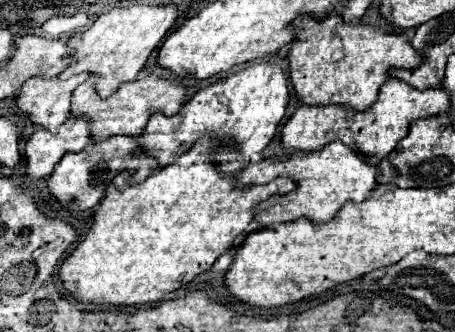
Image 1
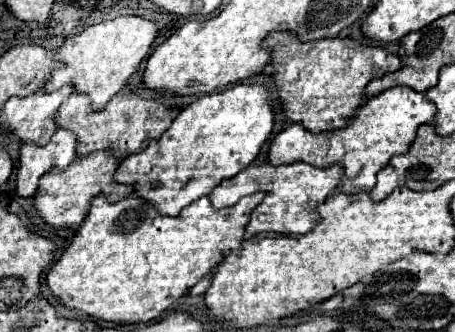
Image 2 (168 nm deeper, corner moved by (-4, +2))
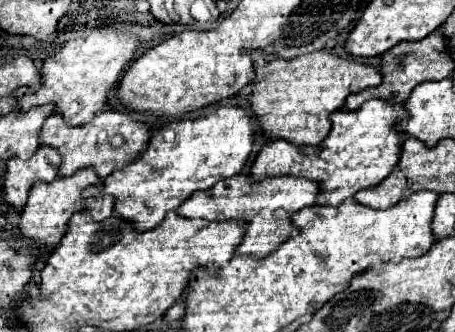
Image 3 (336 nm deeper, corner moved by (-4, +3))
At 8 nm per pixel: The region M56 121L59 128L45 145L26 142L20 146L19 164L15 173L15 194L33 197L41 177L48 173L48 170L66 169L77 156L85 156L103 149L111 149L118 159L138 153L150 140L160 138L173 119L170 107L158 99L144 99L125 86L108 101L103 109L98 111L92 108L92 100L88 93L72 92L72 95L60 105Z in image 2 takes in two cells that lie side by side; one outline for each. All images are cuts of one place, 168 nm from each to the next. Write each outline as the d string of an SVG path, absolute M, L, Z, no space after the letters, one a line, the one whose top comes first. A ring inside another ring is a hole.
M125 86L98 111L92 108L92 100L88 93L72 92L60 105L56 121L57 127L70 129L75 133L78 143L77 156L111 149L118 159L123 159L124 156L140 152L150 140L160 138L173 119L170 107L158 99L144 99Z
M58 128L45 145L26 142L20 146L19 164L15 173L14 193L22 197L33 197L41 177L48 170L66 169L77 158L77 137L70 129Z

